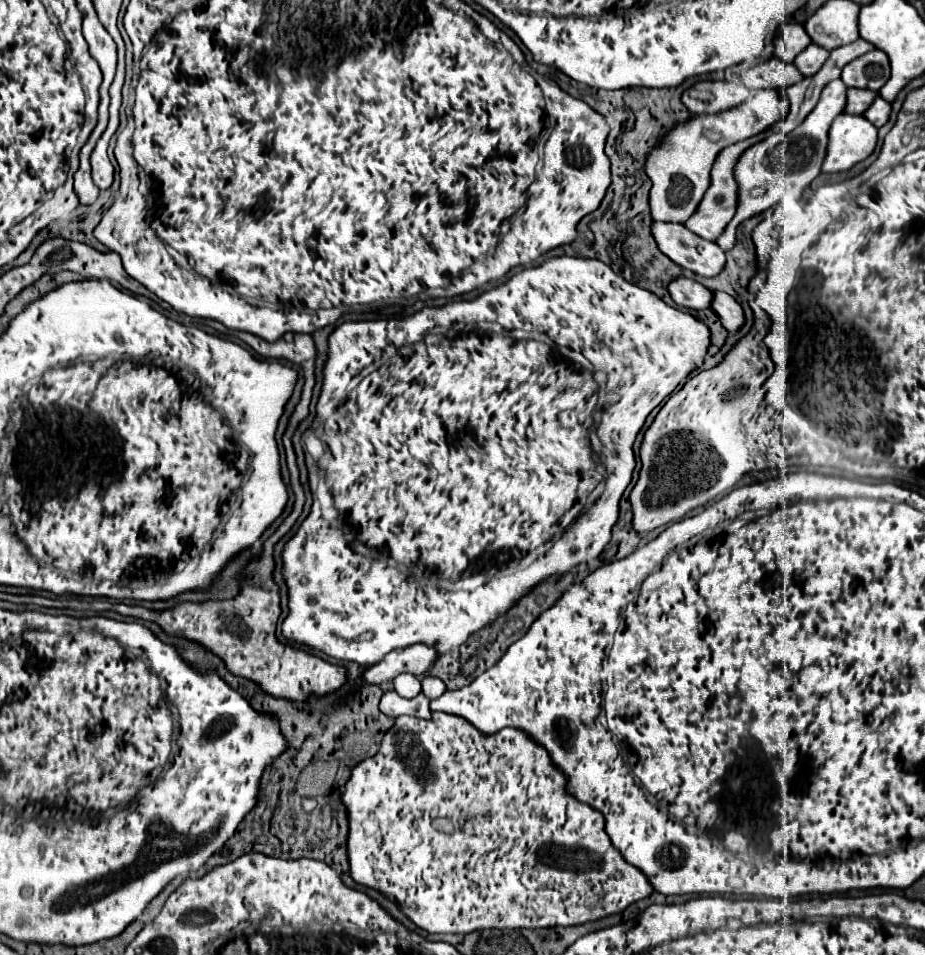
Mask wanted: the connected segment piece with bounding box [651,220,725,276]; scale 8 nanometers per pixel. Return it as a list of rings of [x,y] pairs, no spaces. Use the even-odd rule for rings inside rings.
[[[653,220],[651,232],[659,250],[681,268],[699,276],[715,276],[725,266],[725,252],[715,242],[695,236],[683,224]]]

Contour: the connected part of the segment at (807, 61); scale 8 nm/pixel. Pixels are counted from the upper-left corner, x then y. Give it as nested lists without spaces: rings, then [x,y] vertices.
[[[809,44],[803,52],[799,52],[793,64],[803,76],[813,76],[823,66],[823,60],[827,60],[827,56],[829,52],[825,48],[819,48],[817,44]]]

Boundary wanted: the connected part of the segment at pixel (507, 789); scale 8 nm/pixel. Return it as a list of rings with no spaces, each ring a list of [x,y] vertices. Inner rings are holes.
[[[431,712],[429,720],[415,718],[415,716],[397,716],[393,728],[389,728],[383,734],[381,748],[375,756],[365,758],[363,762],[355,764],[351,770],[349,780],[345,782],[345,788],[341,792],[341,802],[349,810],[349,836],[347,836],[347,858],[349,858],[349,874],[351,878],[367,888],[379,890],[389,900],[395,898],[399,910],[415,922],[419,928],[431,932],[431,934],[469,934],[475,930],[487,930],[487,928],[551,928],[551,926],[577,926],[583,922],[599,920],[609,914],[623,912],[629,904],[649,896],[653,892],[653,886],[649,878],[639,870],[633,868],[629,862],[623,860],[623,856],[613,848],[607,832],[605,832],[605,820],[603,816],[593,810],[591,806],[575,800],[571,794],[567,794],[567,776],[563,776],[563,770],[557,768],[549,756],[549,752],[531,740],[527,732],[521,732],[517,728],[501,728],[495,734],[483,734],[473,724],[469,724],[465,718],[447,714],[447,712]],[[457,818],[469,818],[469,822],[459,820],[459,826],[463,832],[457,832]],[[591,896],[597,896],[599,902],[595,908],[587,906],[587,900]]]

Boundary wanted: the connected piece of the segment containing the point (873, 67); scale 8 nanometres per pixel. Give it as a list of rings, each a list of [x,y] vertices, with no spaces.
[[[871,50],[857,60],[851,60],[841,74],[841,80],[851,88],[879,90],[889,80],[889,58],[881,50]]]

